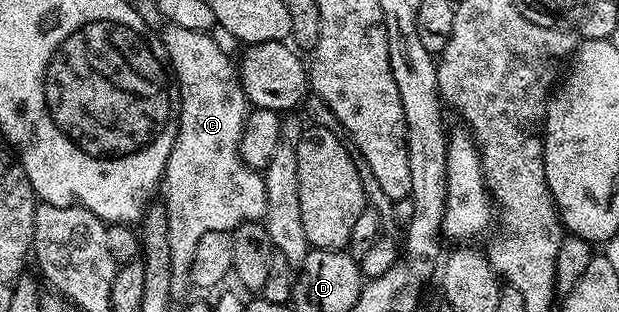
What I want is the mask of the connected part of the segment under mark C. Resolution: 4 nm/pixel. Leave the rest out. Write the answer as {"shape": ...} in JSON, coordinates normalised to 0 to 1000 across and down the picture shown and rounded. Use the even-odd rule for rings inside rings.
{"shape":[[[267,80],[262,96],[265,151],[271,170],[271,205],[276,234],[281,240],[281,260],[291,295],[291,394],[288,397],[288,436],[281,474],[275,487],[275,513],[268,513],[265,567],[262,574],[262,612],[265,635],[262,654],[268,667],[268,705],[271,708],[271,740],[275,744],[275,833],[278,837],[278,939],[291,949],[302,929],[307,929],[307,881],[310,872],[310,837],[313,808],[320,795],[320,769],[333,756],[333,744],[373,744],[394,712],[418,712],[425,702],[430,679],[430,603],[426,599],[426,564],[422,548],[405,545],[393,513],[388,510],[388,439],[394,420],[394,388],[401,381],[404,362],[404,330],[396,308],[394,288],[388,279],[383,215],[368,189],[368,173],[347,135],[341,106],[323,99],[309,99],[307,90],[294,90],[283,80]]]}

